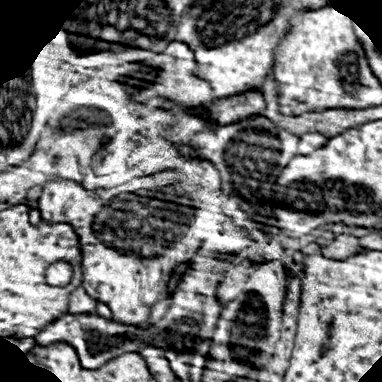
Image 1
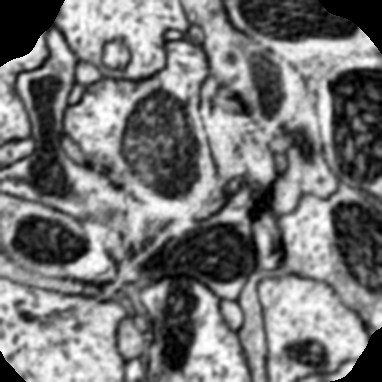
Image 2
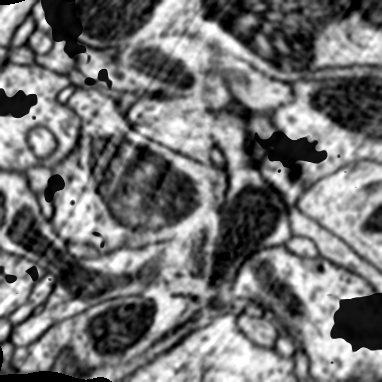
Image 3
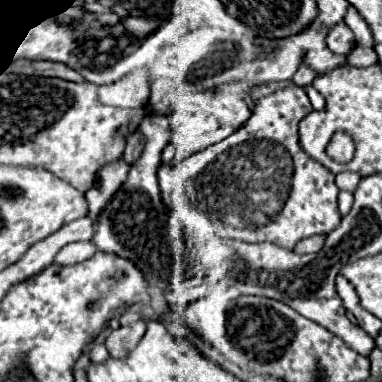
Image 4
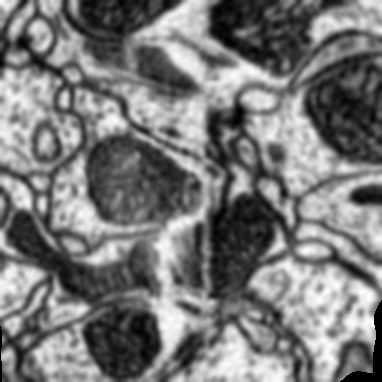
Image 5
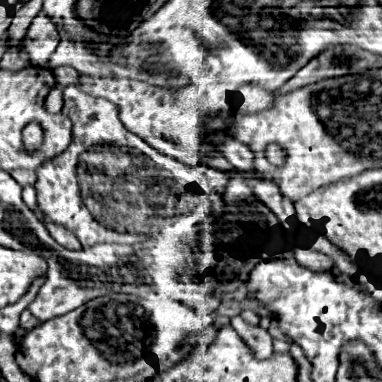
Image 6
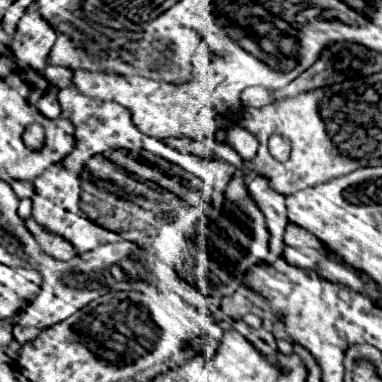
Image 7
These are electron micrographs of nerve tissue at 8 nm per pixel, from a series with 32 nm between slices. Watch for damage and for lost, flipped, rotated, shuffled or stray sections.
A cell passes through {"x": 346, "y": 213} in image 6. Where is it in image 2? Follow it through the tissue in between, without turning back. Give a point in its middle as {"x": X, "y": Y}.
{"x": 310, "y": 329}

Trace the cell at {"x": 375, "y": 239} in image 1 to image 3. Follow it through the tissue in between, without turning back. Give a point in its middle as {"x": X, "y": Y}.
{"x": 286, "y": 350}

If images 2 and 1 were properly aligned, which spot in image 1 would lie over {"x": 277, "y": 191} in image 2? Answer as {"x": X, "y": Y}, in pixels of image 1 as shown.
{"x": 187, "y": 106}

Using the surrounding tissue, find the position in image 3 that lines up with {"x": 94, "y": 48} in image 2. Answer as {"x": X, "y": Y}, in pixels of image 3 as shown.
{"x": 24, "y": 152}

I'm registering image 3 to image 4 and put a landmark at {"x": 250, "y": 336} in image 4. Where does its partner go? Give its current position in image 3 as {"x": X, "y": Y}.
{"x": 124, "y": 333}

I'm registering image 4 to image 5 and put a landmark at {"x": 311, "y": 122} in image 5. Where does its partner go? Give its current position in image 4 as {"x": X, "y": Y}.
{"x": 64, "y": 116}

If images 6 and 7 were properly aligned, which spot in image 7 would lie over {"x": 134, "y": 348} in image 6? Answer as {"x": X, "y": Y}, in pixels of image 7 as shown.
{"x": 134, "y": 346}

